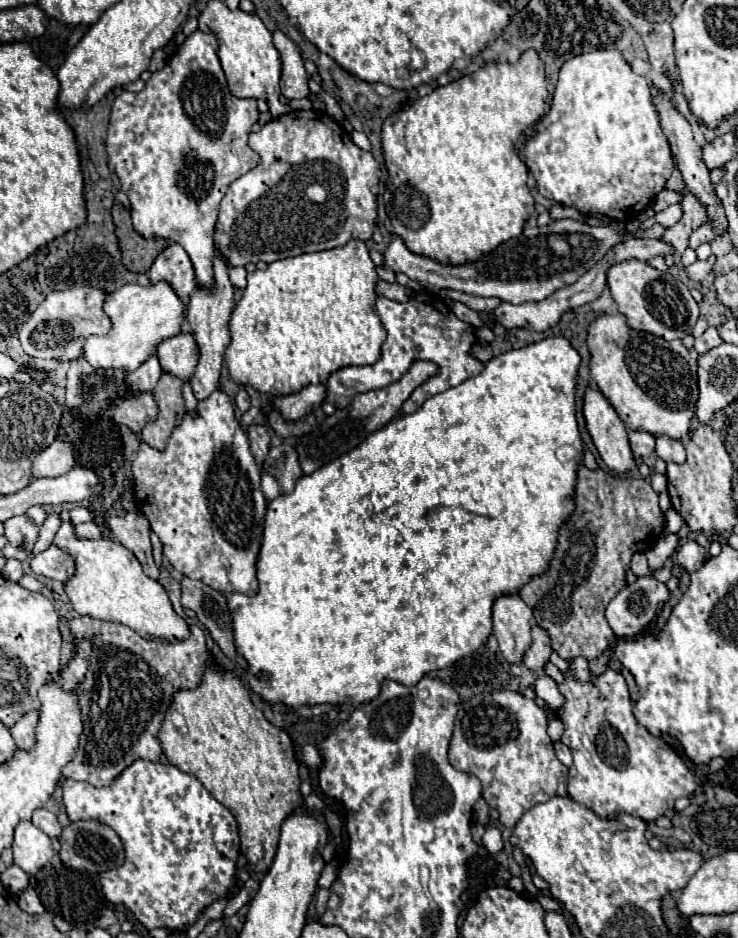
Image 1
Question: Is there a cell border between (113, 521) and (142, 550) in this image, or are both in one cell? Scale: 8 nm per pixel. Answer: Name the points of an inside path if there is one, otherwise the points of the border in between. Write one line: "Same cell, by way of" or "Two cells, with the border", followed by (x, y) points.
Same cell, by way of (130, 539)

